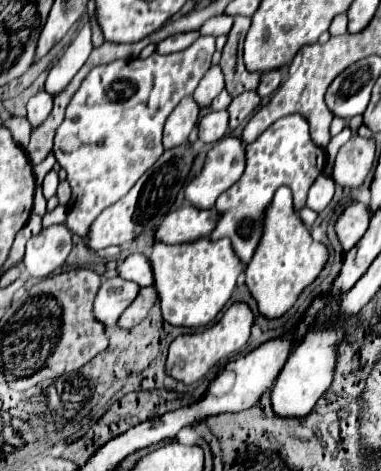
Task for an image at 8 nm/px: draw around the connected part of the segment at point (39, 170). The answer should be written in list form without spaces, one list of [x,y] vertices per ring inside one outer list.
[[[51,151],[43,162],[33,167],[34,176],[37,177],[35,178],[36,186],[42,185],[45,175],[53,168],[55,163],[56,159]]]

